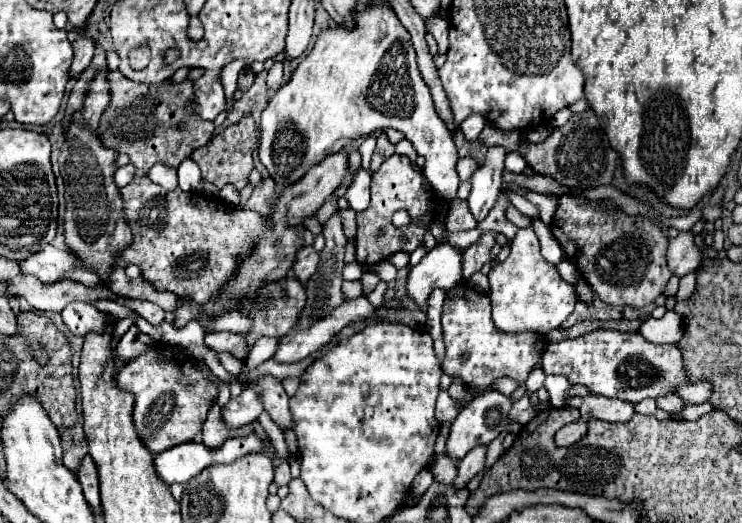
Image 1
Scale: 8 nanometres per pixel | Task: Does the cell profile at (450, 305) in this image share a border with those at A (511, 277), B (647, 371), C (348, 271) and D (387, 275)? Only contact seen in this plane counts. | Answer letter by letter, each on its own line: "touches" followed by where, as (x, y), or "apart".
A: touches (502, 329)
B: touches (541, 357)
C: apart
D: apart

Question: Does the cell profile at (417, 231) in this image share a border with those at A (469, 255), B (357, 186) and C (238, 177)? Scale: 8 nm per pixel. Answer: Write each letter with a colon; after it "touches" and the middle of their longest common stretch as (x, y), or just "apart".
A: apart
B: touches (370, 196)
C: apart

